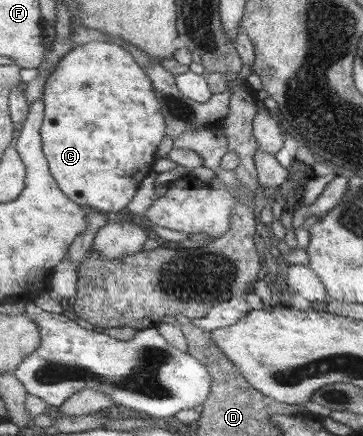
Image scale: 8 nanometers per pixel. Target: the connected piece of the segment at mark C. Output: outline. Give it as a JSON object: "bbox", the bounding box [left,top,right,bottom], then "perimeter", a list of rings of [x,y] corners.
{"bbox":[41,41,167,216],"perimeter":[[[91,41],[87,44],[75,47],[69,54],[66,54],[61,62],[57,64],[55,70],[50,74],[44,88],[44,103],[46,104],[45,121],[41,128],[41,137],[44,141],[44,154],[46,155],[52,175],[57,180],[57,185],[73,203],[80,204],[82,207],[89,206],[102,211],[110,216],[126,210],[129,203],[135,199],[139,188],[142,186],[150,173],[157,159],[157,148],[165,140],[167,122],[165,113],[162,110],[160,98],[157,96],[153,86],[152,78],[145,74],[145,70],[137,64],[137,59],[125,48],[110,42]]]}

